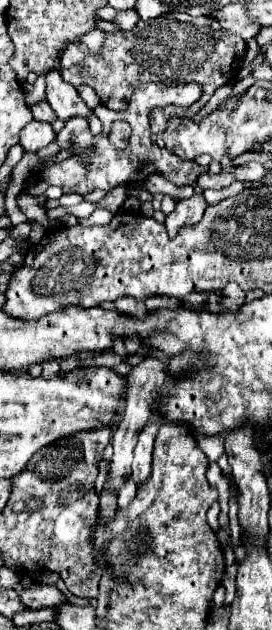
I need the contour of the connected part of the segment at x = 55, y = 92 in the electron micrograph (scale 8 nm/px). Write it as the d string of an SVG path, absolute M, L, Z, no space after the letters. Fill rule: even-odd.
M51 68L45 74L45 84L47 84L47 102L59 120L67 120L71 116L87 118L93 112L79 98L77 90L71 84L61 80L61 74L57 68Z

